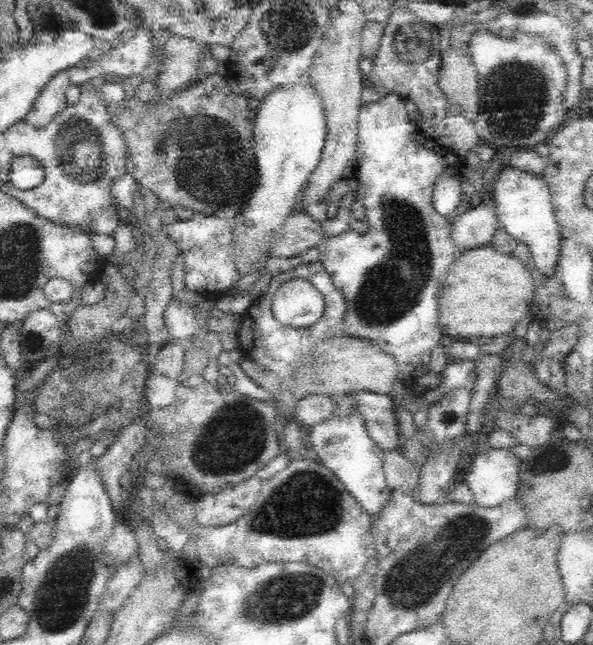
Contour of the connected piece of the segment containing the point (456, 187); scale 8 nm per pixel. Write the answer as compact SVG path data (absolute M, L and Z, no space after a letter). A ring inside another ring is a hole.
M445 173L436 182L432 202L436 212L443 217L452 217L462 202L462 183L464 182L461 173Z

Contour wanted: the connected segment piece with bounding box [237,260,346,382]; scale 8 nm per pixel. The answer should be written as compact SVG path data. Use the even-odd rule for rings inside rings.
M317 260L310 263L300 263L295 268L285 272L273 269L273 276L269 283L268 289L256 300L254 300L252 304L243 312L243 314L240 315L241 321L239 322L239 327L237 330L237 344L239 345L239 350L243 356L246 356L250 360L254 360L254 362L257 364L265 366L274 374L276 374L279 377L280 381L284 382L284 380L288 380L288 378L292 376L292 373L300 365L303 365L307 361L307 358L311 355L311 350L313 349L314 345L317 345L325 338L342 336L345 334L345 312L346 307L344 297L342 296L342 293L337 289L337 287L334 286L331 276L326 270L324 264L322 264L322 261ZM295 278L305 278L306 280L309 280L323 294L324 300L326 301L324 314L320 317L320 320L318 320L318 322L316 322L316 324L313 324L311 327L292 328L283 326L278 320L273 317L273 313L271 312L271 302L277 288L283 282Z

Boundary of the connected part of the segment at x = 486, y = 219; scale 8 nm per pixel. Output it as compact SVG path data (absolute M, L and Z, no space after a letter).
M482 202L452 220L452 241L463 251L489 245L500 227L494 204Z

